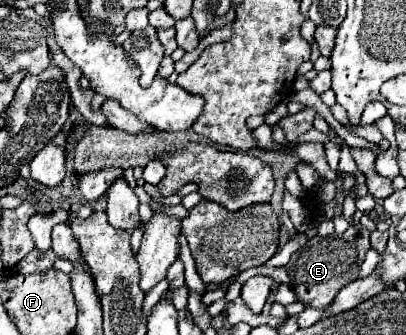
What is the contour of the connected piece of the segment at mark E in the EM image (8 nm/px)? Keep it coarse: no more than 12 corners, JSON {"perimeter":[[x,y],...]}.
{"perimeter":[[360,224],[318,234],[286,264],[292,290],[326,308],[370,248]]}

